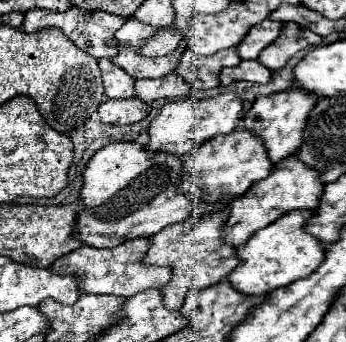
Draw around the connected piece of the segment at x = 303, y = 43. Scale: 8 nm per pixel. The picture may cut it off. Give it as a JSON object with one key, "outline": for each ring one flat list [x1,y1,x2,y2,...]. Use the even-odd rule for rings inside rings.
{"outline":[[285,23,283,33,275,43,265,47,259,55,259,63,263,63,271,71,279,71,287,65,287,61,299,53,301,49,321,45,321,37,309,29,301,29,295,23]]}

